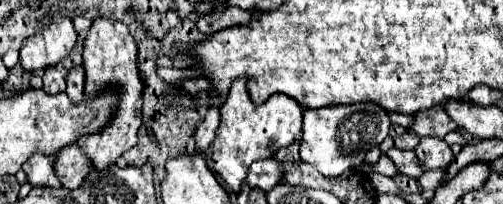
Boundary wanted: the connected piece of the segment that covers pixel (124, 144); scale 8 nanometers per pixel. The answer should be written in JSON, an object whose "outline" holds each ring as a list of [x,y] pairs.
{"outline":[[[95,18],[89,34],[85,38],[83,48],[83,68],[85,68],[85,96],[95,96],[109,84],[121,86],[121,98],[117,106],[117,114],[109,126],[105,126],[97,134],[89,134],[77,140],[81,152],[89,158],[95,170],[105,170],[117,162],[117,158],[131,150],[137,144],[137,132],[141,126],[141,96],[143,96],[143,80],[137,68],[137,44],[129,34],[129,28],[123,22],[111,18]]]}

